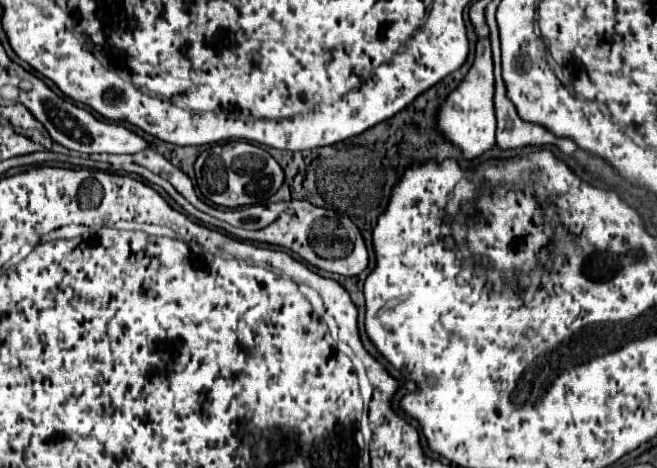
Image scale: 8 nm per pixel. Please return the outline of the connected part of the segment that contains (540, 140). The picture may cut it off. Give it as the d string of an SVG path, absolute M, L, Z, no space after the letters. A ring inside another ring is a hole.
M500 49L492 51L494 59L494 77L496 77L496 91L494 91L494 113L498 121L496 129L496 145L506 149L520 149L520 147L542 147L542 145L554 145L564 155L572 155L576 151L574 143L568 143L568 139L556 139L554 135L548 135L544 127L536 127L532 123L524 123L518 115L512 103L508 103L508 97L504 95L504 81L500 75Z

